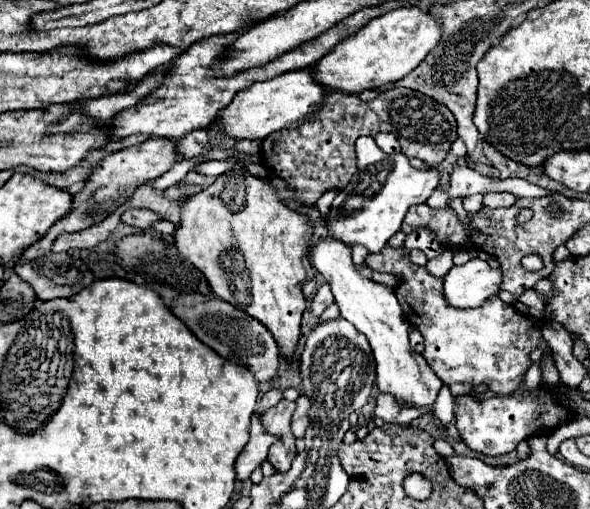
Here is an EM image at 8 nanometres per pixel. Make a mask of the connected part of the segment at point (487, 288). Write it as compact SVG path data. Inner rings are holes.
M471 259L465 265L451 267L443 279L447 305L455 309L471 309L481 307L491 295L499 293L501 271L491 269L487 261Z

